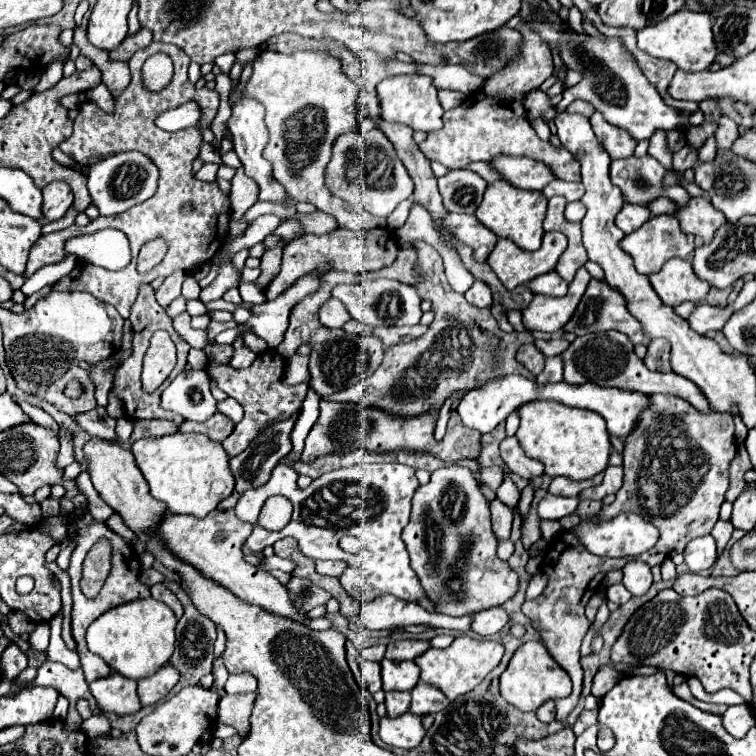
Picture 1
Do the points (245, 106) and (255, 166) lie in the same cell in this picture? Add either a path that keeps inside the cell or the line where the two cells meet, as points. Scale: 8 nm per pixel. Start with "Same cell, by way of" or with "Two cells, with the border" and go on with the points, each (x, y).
Same cell, by way of (251, 126), (252, 154)

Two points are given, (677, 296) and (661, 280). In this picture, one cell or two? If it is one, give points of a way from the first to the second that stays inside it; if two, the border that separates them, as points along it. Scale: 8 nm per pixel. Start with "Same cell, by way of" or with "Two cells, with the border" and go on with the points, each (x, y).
Same cell, by way of (673, 287)

